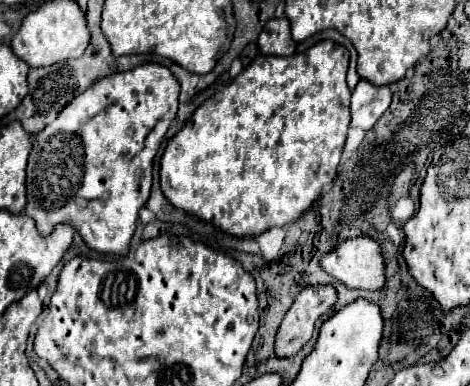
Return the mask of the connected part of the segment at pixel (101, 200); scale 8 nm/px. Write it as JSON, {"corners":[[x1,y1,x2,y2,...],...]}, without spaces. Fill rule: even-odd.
{"corners":[[146,63,124,73,98,79,90,89,74,97,58,117,34,135,28,157,28,205,26,215,36,221,40,235,48,235,58,223,72,225,90,249,112,255,126,255,136,229,138,211,146,205,152,187,152,165,160,143,178,113,180,85,168,67],[76,201,88,201,88,209,80,209]]}

